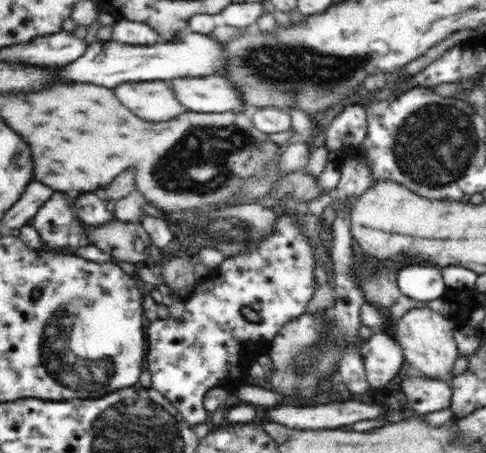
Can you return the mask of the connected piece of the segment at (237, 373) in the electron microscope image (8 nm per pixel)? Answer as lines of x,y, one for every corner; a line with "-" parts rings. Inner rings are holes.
282,210
279,211
279,219
274,224
274,232
269,237
260,238
255,245
250,245
249,249
244,248
242,251
235,254
233,257
226,257
222,264
219,264
213,272
205,279
196,281
193,286
193,290
185,297
185,310
180,322
176,321
172,317
168,316
165,319
158,319
154,322
148,323
146,332
147,352
146,358
148,360
148,370
151,374
152,385
151,388
158,390
160,395
164,396
177,410
180,415
192,426
197,424
203,424
206,422
208,411
204,407
204,397
207,392
215,387
224,388
229,392
235,392
239,387
245,384
243,377
248,376
248,368
250,363
257,360
258,352
263,348
269,346
269,344
277,337
277,334
282,330
283,325
300,316
305,308
306,304
312,300
314,296
314,290
316,290
316,279
314,279
314,252
310,248
310,243
306,241
306,237
302,236
292,218
286,215
-
249,308
258,315
258,320
250,321
244,317
243,310

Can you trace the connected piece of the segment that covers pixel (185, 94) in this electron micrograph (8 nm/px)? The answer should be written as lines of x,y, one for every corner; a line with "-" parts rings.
198,76
188,79
170,79
166,83
172,86
173,92
186,110
197,113
220,113
226,111
249,111
249,106
244,103
240,91
234,89
230,81
222,76

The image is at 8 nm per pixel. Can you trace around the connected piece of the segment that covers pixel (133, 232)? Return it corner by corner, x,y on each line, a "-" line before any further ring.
114,218
98,226
87,226
89,240
114,261
142,262
150,256
150,235
140,222
129,223

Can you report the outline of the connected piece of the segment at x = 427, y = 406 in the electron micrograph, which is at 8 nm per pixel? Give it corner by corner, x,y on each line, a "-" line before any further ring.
406,377
402,390
412,404
412,410
424,417
431,413
451,410
452,389
450,384
424,377

